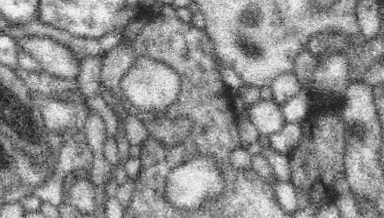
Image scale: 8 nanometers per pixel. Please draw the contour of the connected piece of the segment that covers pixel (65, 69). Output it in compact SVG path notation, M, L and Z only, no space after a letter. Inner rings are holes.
M25 34L16 38L16 46L33 60L39 62L45 72L58 78L71 78L75 80L80 74L77 73L75 59L67 51L67 46L59 44L47 36L36 36Z

